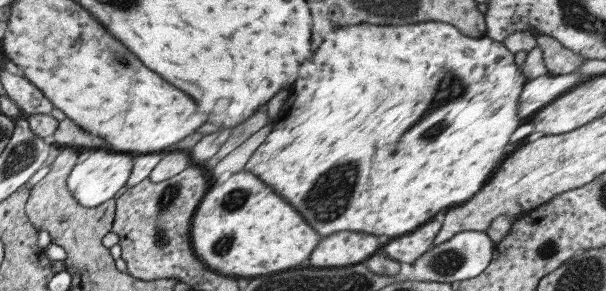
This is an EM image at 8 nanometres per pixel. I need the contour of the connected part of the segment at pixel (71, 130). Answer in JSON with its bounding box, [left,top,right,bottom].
[49,118,109,149]

